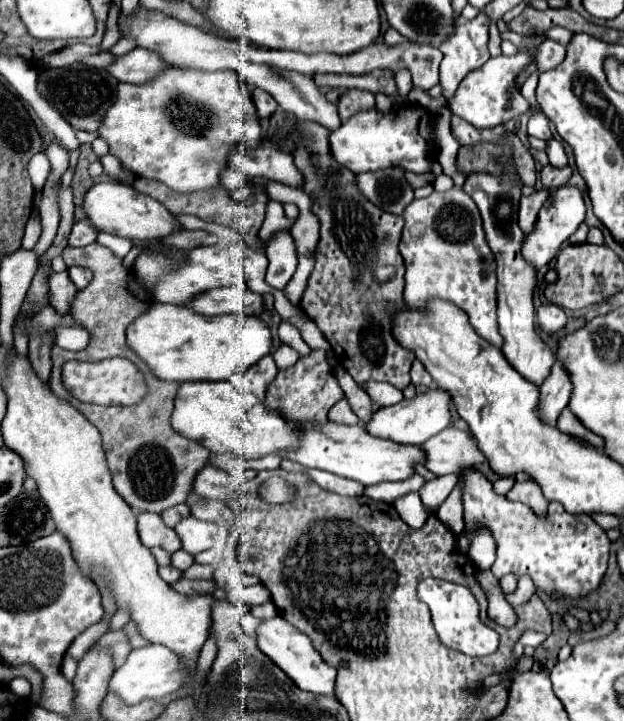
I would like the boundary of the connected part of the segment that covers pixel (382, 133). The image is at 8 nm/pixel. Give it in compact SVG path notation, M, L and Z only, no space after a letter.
M406 105L402 109L396 109L388 115L380 115L376 109L356 113L346 123L340 125L330 135L330 153L342 167L348 167L352 173L364 173L364 171L376 171L386 167L402 167L406 171L424 173L430 171L430 157L434 155L434 141L432 141L432 127L430 127L430 113L420 105Z

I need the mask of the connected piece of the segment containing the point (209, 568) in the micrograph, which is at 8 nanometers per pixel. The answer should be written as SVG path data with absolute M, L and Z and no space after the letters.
M194 563L188 571L184 571L184 577L186 579L212 579L212 575L214 575L214 569L216 569L216 565L198 565L198 563Z

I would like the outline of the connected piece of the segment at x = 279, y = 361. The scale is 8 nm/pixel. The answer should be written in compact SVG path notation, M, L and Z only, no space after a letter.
M280 343L278 351L276 351L272 357L274 357L274 361L276 361L276 365L278 365L280 369L286 369L288 365L294 365L294 363L298 361L298 357L300 357L300 355L298 355L290 345Z

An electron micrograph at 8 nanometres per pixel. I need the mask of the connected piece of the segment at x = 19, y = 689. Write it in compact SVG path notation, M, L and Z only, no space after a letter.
M24 677L12 679L12 681L8 683L8 687L10 687L12 693L16 693L18 697L28 697L28 695L30 695L30 683L28 683L28 679L24 679Z

